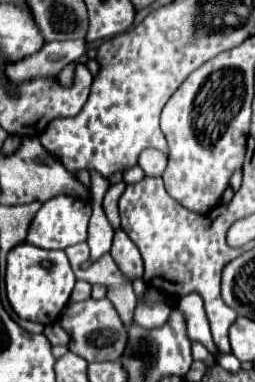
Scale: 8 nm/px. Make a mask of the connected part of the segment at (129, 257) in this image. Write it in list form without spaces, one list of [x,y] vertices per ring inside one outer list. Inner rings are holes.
[[[121,228],[115,230],[115,238],[113,238],[113,246],[111,246],[111,256],[117,262],[117,266],[121,268],[121,272],[129,280],[135,280],[135,278],[143,276],[143,260],[139,256],[139,250],[135,248],[131,238]]]

